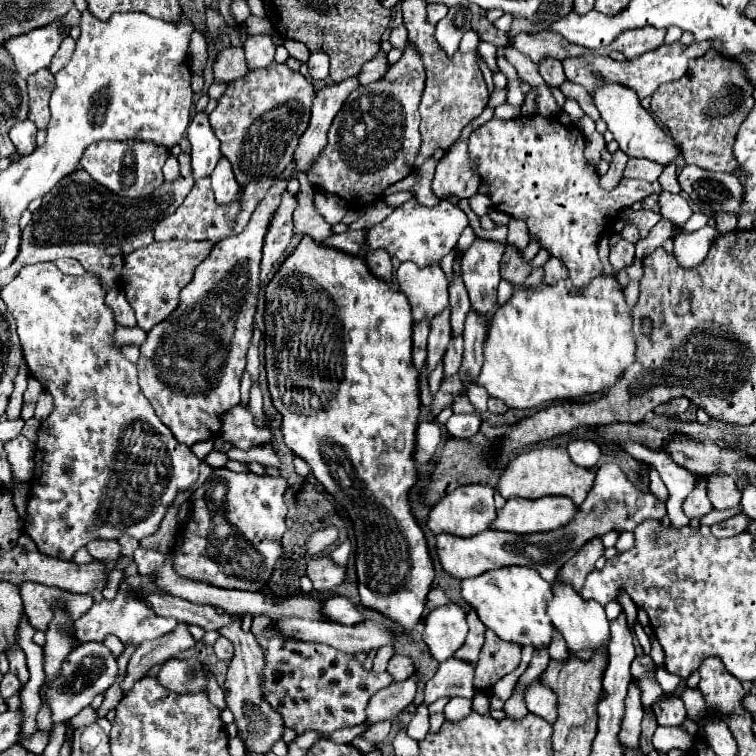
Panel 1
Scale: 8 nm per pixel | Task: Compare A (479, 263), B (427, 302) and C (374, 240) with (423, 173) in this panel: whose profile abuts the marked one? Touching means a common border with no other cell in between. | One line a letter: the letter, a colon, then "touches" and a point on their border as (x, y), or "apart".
A: apart
B: apart
C: touches (424, 205)

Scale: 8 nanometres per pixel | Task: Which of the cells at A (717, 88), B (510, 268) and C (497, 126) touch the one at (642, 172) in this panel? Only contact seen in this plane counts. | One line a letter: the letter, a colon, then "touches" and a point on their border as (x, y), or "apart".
A: apart
B: apart
C: touches (637, 179)

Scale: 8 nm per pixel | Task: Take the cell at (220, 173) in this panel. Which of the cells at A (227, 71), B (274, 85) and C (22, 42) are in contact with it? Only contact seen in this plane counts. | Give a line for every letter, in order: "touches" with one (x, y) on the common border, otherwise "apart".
A: apart
B: touches (232, 170)
C: apart

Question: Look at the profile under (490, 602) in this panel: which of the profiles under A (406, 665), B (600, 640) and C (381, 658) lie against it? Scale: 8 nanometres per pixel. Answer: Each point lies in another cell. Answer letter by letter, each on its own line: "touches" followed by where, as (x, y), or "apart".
A: apart
B: touches (547, 606)
C: apart

